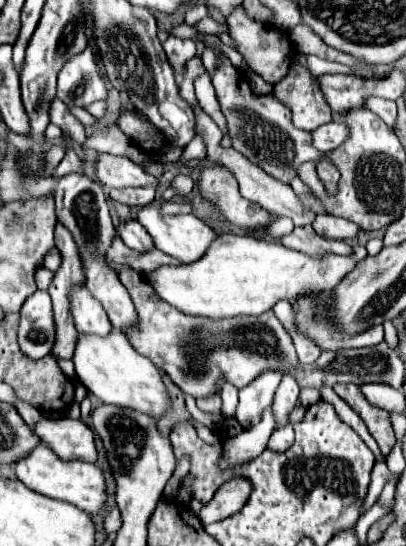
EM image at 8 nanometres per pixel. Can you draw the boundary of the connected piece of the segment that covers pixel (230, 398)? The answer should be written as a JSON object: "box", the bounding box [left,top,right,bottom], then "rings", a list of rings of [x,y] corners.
{"box":[220,383,238,419],"rings":[[[226,383],[222,387],[220,397],[222,397],[222,415],[226,419],[234,417],[234,411],[236,411],[236,405],[238,405],[238,389],[236,387],[230,387],[230,383]]]}

